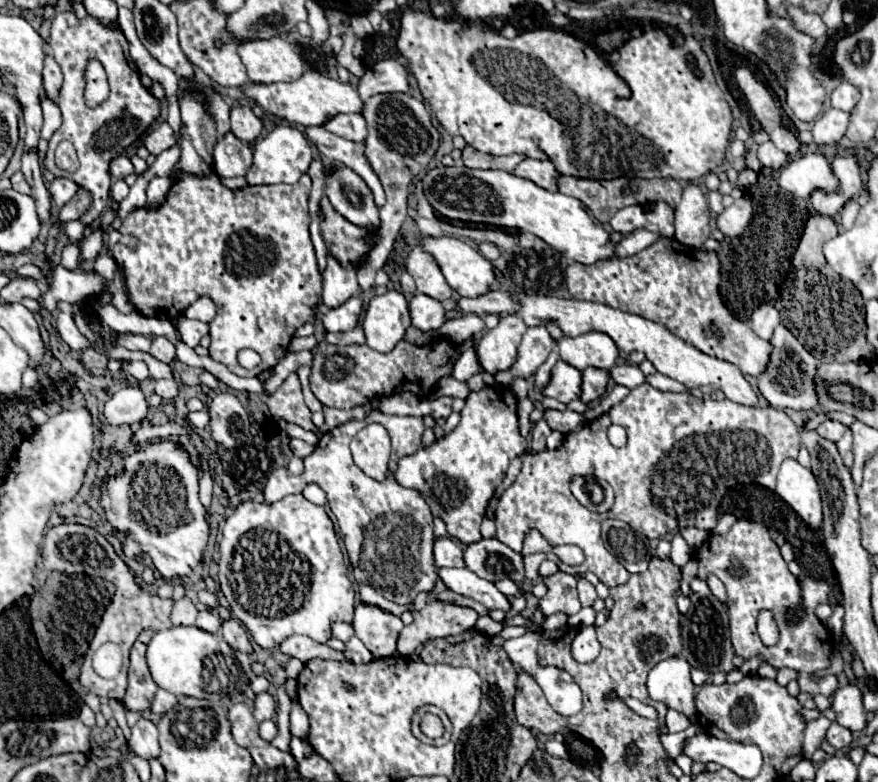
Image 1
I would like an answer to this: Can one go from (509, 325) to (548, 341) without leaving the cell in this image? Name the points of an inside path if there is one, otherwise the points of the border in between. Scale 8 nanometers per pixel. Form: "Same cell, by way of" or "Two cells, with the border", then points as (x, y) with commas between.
Two cells, with the border (494, 375), (514, 365), (515, 359), (518, 357), (519, 343), (529, 327)

